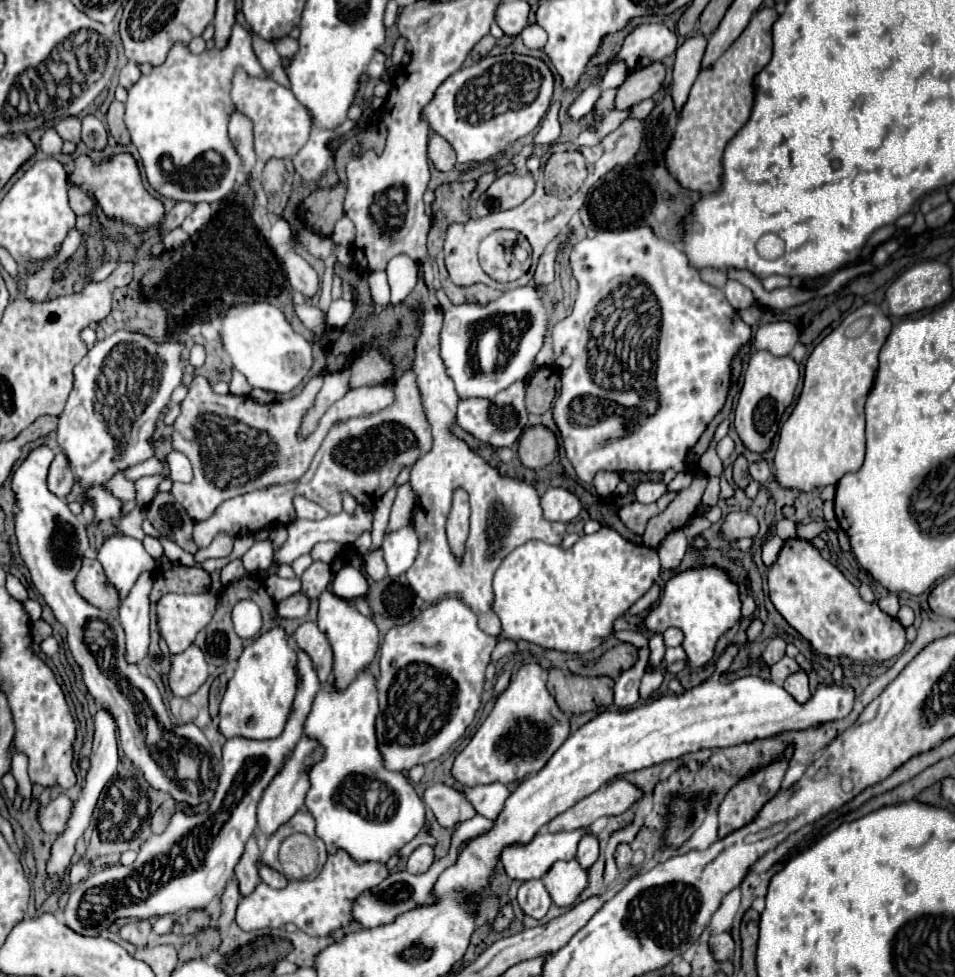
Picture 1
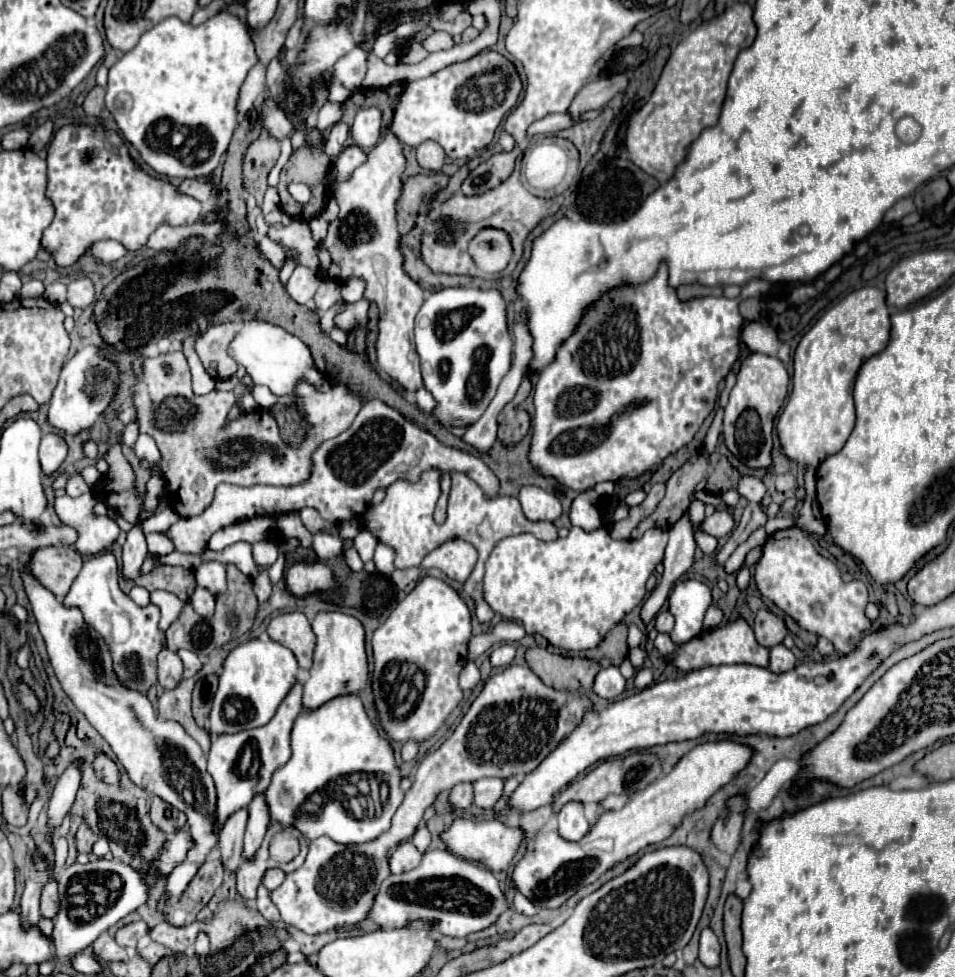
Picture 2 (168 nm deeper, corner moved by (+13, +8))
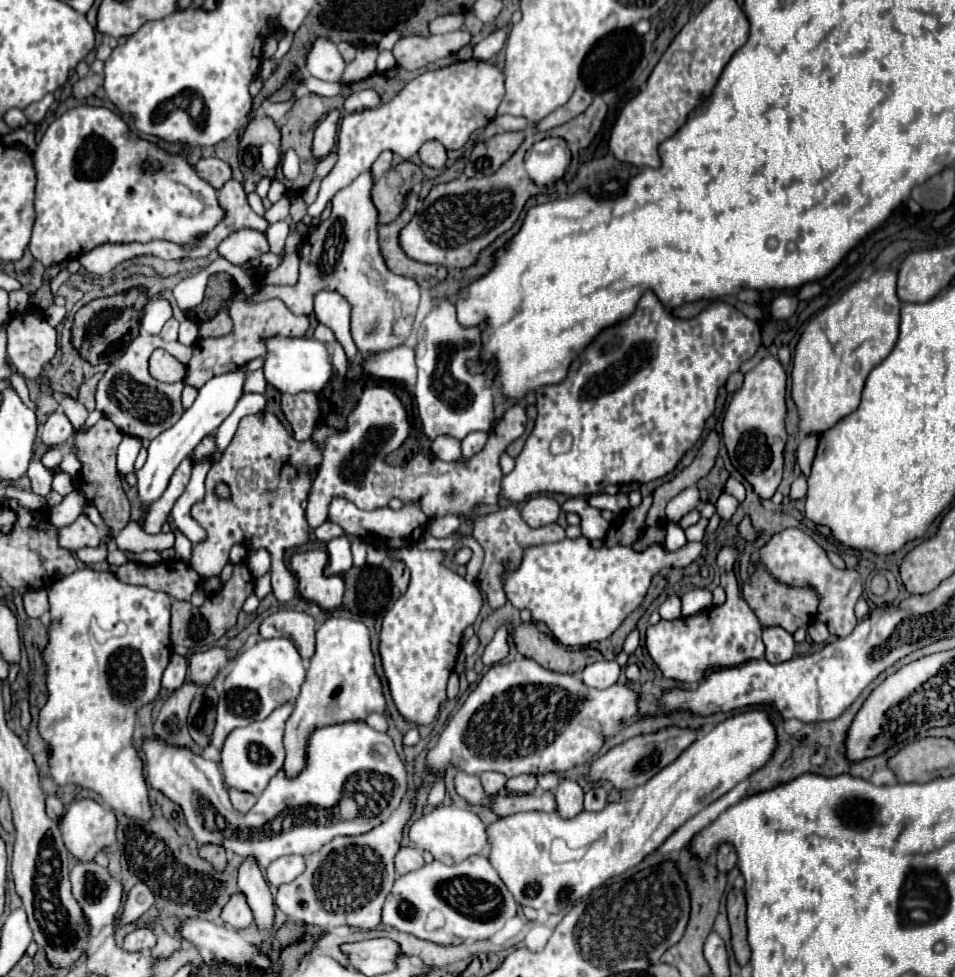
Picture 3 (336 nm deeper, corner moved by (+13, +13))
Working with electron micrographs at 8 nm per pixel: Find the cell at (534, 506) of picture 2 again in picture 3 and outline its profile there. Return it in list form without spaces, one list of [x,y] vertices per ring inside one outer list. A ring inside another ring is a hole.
[[[535,494],[529,500],[525,500],[523,508],[521,508],[521,516],[523,520],[537,528],[537,526],[545,526],[557,520],[561,506],[557,504],[557,500],[553,500],[547,494]]]

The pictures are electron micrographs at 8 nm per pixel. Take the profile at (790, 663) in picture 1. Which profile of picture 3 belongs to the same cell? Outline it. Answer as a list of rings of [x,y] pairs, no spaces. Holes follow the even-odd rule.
[[[733,570],[721,574],[721,586],[727,592],[723,606],[707,608],[695,616],[677,618],[671,622],[659,620],[659,624],[647,628],[647,650],[665,678],[693,684],[703,678],[703,672],[709,666],[735,666],[745,660],[765,656],[765,646],[761,640],[763,628],[749,604],[741,598]]]

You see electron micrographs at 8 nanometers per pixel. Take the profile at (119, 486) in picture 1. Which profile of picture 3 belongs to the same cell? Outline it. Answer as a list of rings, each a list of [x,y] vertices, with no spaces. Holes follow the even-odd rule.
[[[33,458],[27,476],[31,478],[31,486],[33,486],[35,494],[39,494],[39,496],[47,496],[49,494],[51,482],[53,482],[53,474],[37,458]]]

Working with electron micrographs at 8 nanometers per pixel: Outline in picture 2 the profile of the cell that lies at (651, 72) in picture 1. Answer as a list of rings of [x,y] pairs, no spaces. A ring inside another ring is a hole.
[[[617,73],[613,77],[601,77],[593,83],[587,83],[577,93],[577,97],[569,105],[567,113],[571,115],[573,121],[577,121],[581,117],[581,113],[585,113],[585,111],[603,109],[607,105],[607,101],[611,101],[625,87],[627,87],[627,75],[623,75],[623,73]]]

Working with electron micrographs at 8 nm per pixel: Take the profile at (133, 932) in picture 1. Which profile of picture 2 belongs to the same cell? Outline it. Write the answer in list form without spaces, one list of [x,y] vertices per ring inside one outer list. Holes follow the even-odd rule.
[[[135,921],[135,923],[129,923],[129,925],[121,927],[121,929],[117,931],[115,939],[117,939],[117,943],[119,943],[121,947],[131,947],[131,949],[133,949],[133,947],[137,945],[137,941],[139,941],[147,931],[149,931],[149,927],[147,927],[145,921]]]

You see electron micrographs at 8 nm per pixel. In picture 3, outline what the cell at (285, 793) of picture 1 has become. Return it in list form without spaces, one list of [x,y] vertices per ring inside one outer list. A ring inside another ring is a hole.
[[[243,858],[239,866],[239,890],[247,896],[247,902],[255,914],[255,924],[269,930],[273,926],[273,896],[255,858]]]

